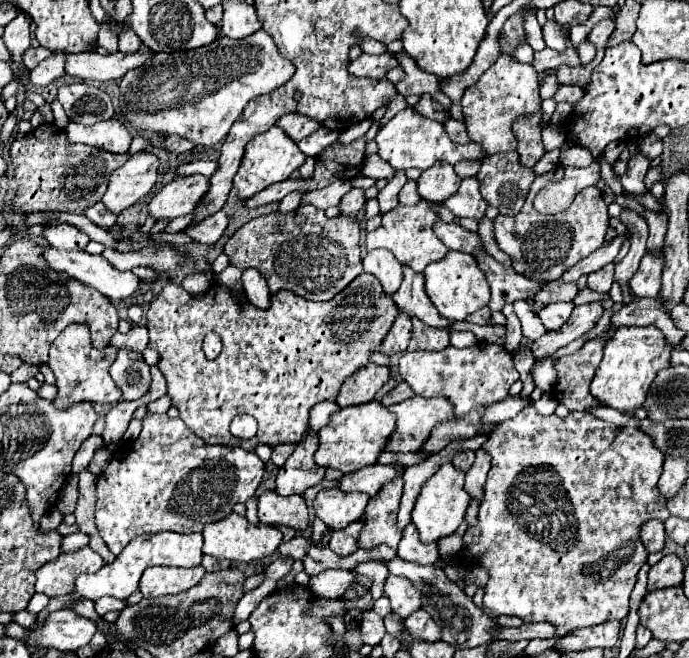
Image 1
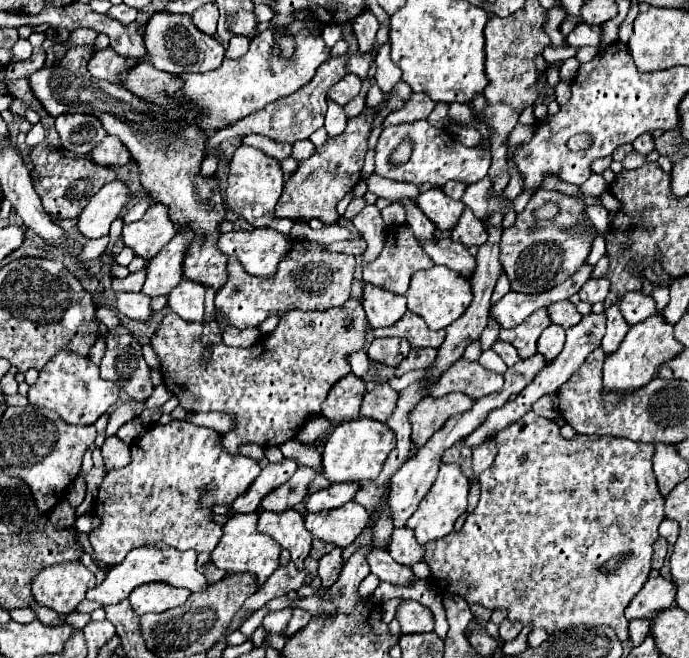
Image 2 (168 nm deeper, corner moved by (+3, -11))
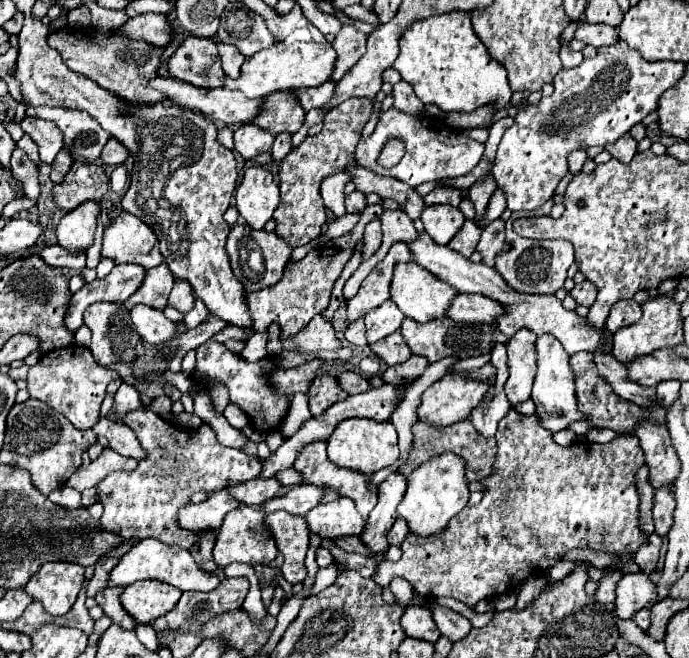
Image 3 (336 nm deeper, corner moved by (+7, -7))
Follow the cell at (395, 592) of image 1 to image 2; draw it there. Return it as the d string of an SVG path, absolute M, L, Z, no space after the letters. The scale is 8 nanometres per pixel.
M401 599L395 619L403 633L427 633L433 631L433 613L429 607L413 599Z

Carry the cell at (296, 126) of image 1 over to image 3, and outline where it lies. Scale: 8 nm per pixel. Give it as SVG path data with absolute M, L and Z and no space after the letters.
M241 125L235 131L235 149L243 159L253 159L259 153L265 153L271 149L275 135L267 129L261 129L257 125Z

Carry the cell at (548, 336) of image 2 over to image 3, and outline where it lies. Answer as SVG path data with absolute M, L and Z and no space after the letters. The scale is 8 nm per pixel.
M541 335L537 339L537 375L533 381L533 393L531 399L535 403L535 415L539 417L541 427L547 427L547 431L557 433L563 429L569 429L575 421L585 421L587 415L583 415L577 409L577 397L575 397L575 375L569 363L567 351L563 351L561 343L553 335Z

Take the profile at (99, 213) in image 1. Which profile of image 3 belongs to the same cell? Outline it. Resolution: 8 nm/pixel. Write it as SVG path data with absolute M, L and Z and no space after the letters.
M15 147L11 153L11 171L23 183L25 195L29 199L37 199L39 197L39 179L37 179L39 167L19 147Z

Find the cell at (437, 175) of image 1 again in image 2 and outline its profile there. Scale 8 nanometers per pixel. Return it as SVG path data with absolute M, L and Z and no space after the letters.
M431 187L429 191L421 193L417 197L417 205L441 231L453 229L457 219L461 217L461 211L465 209L461 201L447 197L441 187Z

